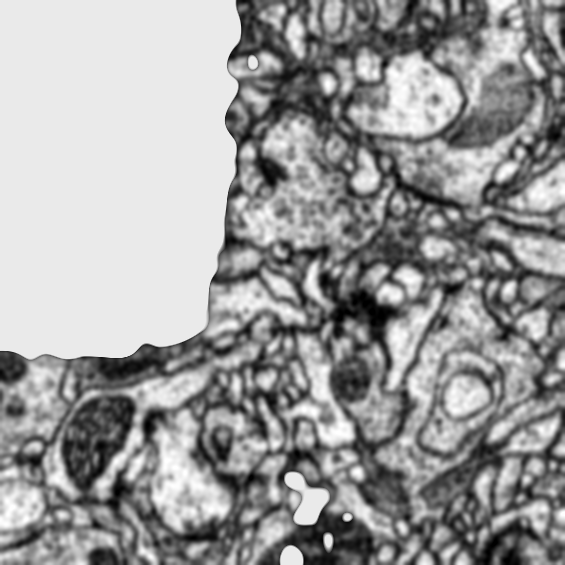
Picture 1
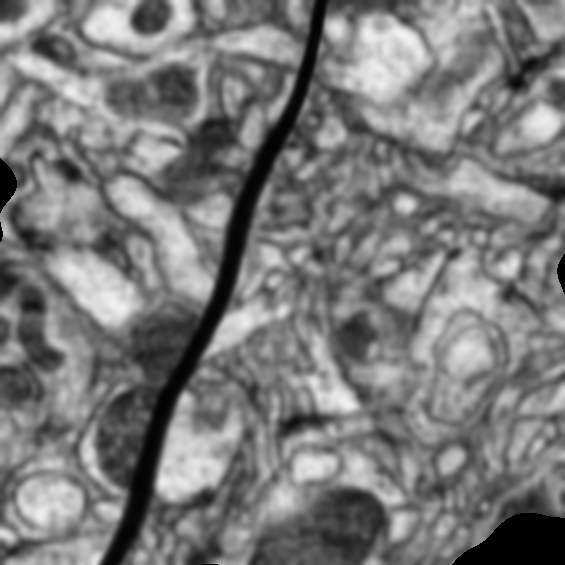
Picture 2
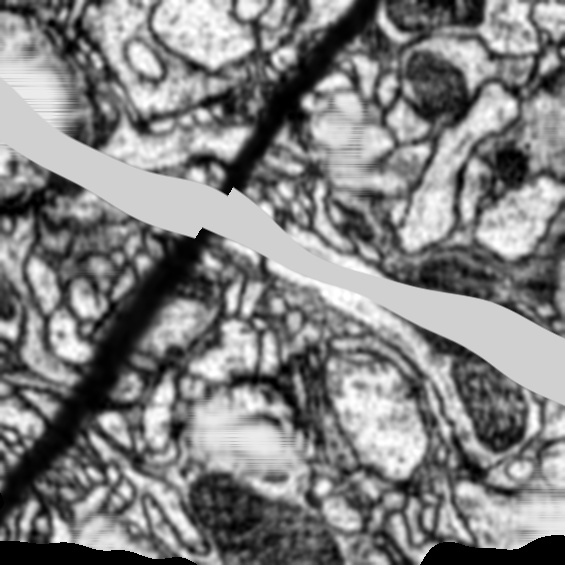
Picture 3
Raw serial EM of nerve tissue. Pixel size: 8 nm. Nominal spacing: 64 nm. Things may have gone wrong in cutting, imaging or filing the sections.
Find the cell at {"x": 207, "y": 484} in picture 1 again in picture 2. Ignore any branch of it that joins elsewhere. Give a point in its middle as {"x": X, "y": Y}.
{"x": 185, "y": 461}

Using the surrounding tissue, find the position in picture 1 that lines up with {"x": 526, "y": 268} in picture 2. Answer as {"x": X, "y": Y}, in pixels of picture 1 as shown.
{"x": 553, "y": 318}

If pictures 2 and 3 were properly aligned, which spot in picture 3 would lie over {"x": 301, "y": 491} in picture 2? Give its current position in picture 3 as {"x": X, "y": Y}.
{"x": 275, "y": 470}

